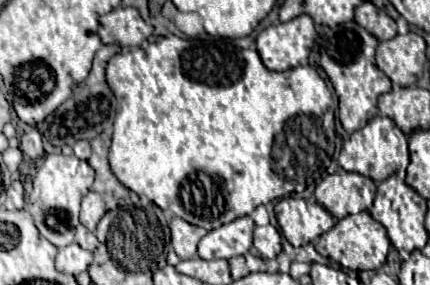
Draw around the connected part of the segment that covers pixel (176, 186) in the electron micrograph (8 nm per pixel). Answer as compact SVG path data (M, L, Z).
M168 34L162 40L148 44L140 52L120 52L112 56L106 66L106 82L116 96L116 120L114 120L112 146L110 146L108 156L114 176L132 192L148 196L162 210L172 210L182 220L194 226L202 226L206 230L218 228L226 222L232 222L234 218L248 216L256 206L268 204L282 196L302 196L302 198L312 196L314 186L326 176L326 168L332 162L334 138L336 138L335 105L332 104L332 94L326 82L318 76L314 68L296 66L284 72L274 72L262 64L256 50L244 50L228 42L230 40L220 40L218 44L214 44L210 40L190 40L190 38Z

